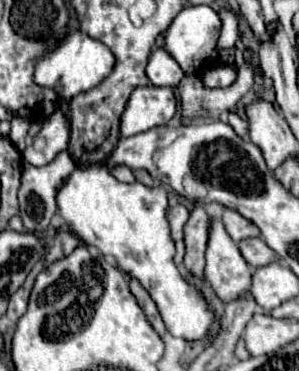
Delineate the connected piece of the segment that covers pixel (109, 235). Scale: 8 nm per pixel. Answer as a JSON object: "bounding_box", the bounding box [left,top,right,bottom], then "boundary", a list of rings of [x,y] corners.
{"bounding_box":[57,166,215,342],"boundary":[[[77,166],[59,190],[57,206],[61,218],[85,244],[115,256],[117,264],[143,284],[173,336],[193,342],[209,334],[215,318],[211,304],[197,286],[181,276],[171,256],[171,236],[169,226],[165,226],[167,192],[163,188],[147,188],[139,182],[123,184],[105,166]]]}

